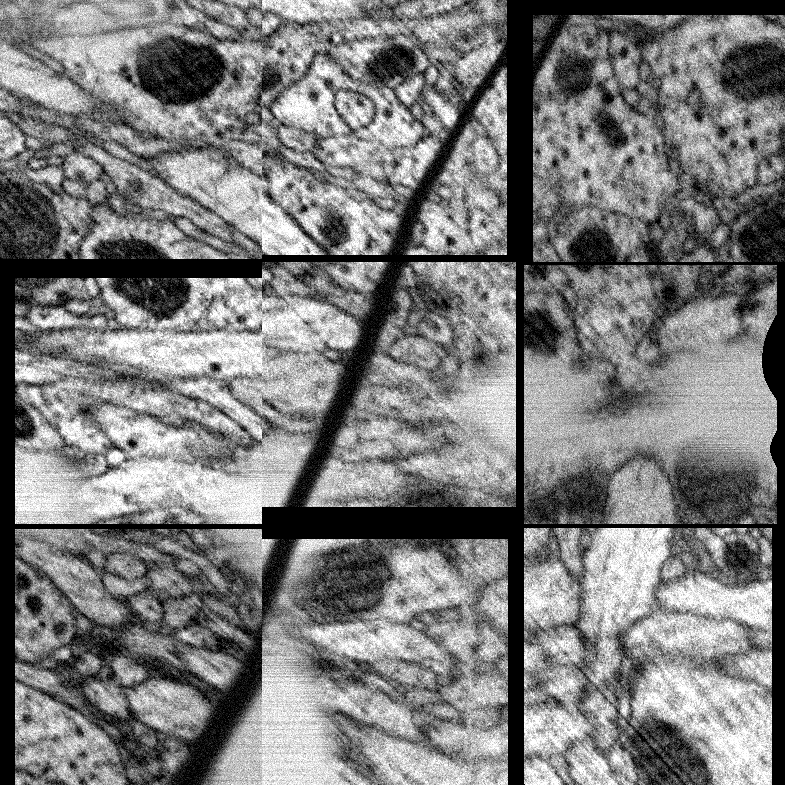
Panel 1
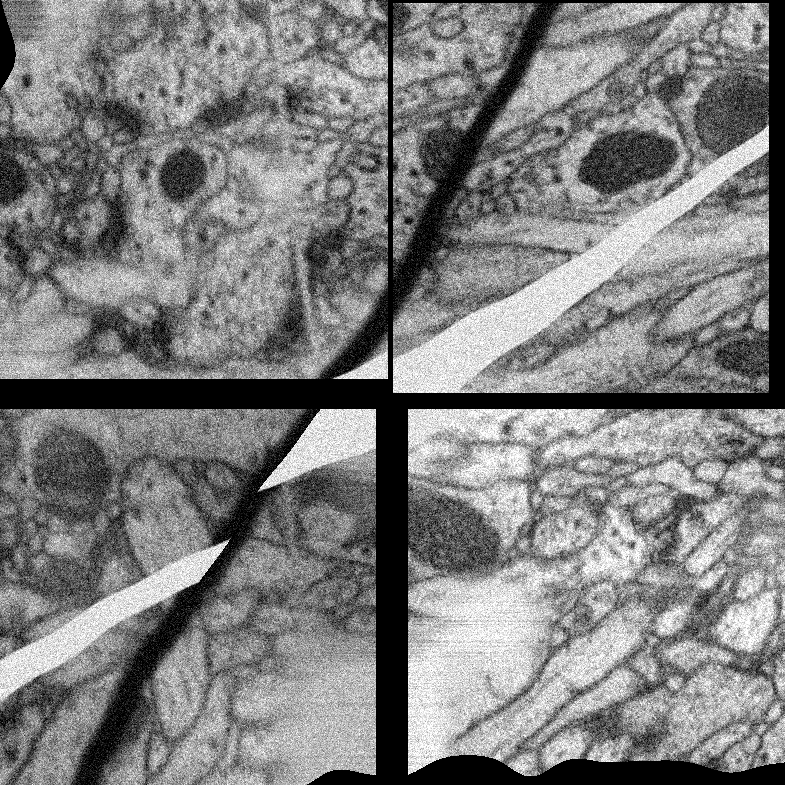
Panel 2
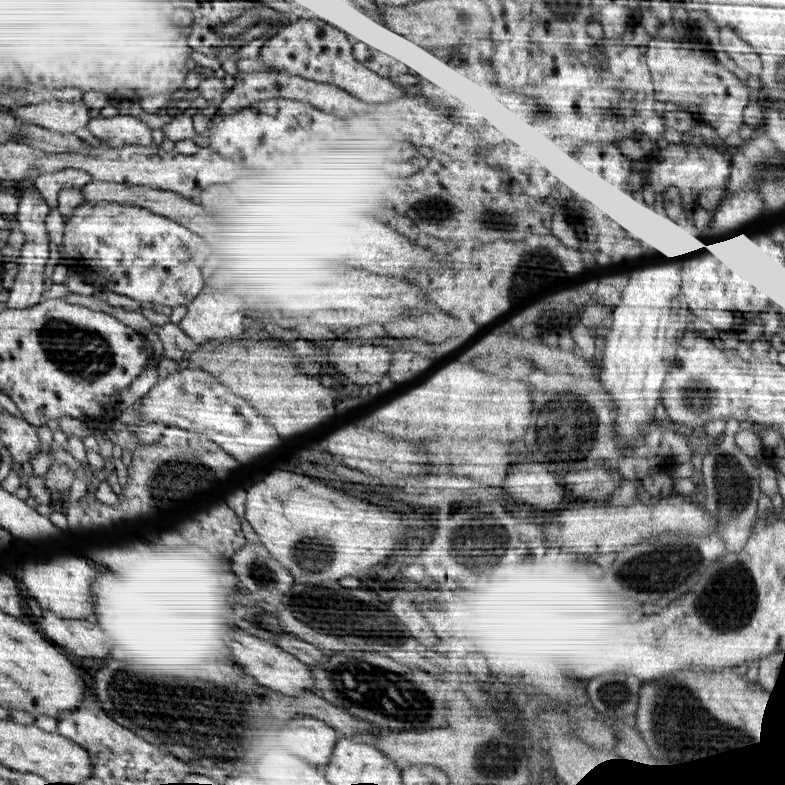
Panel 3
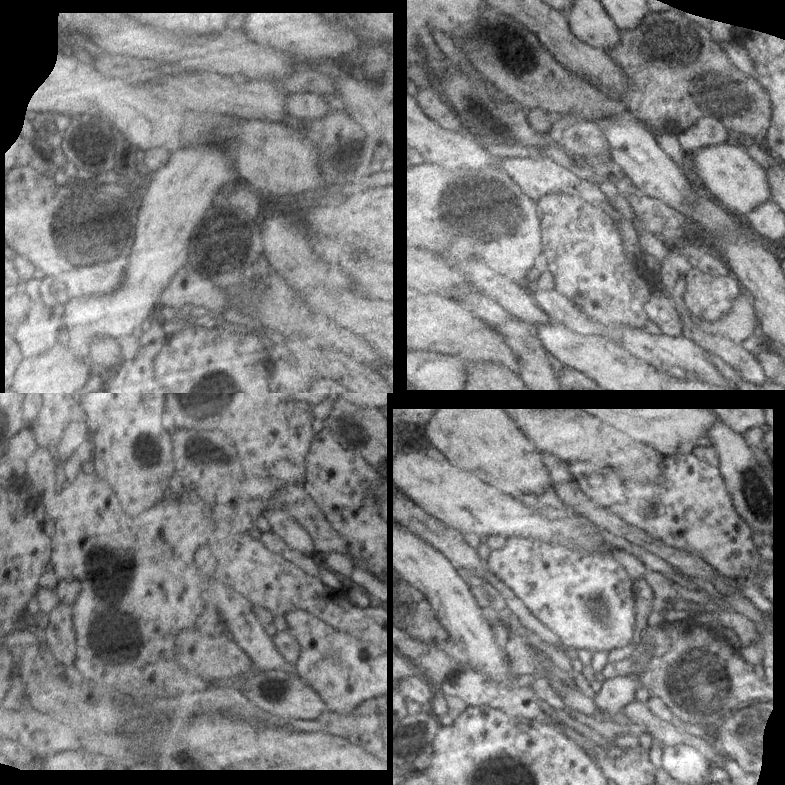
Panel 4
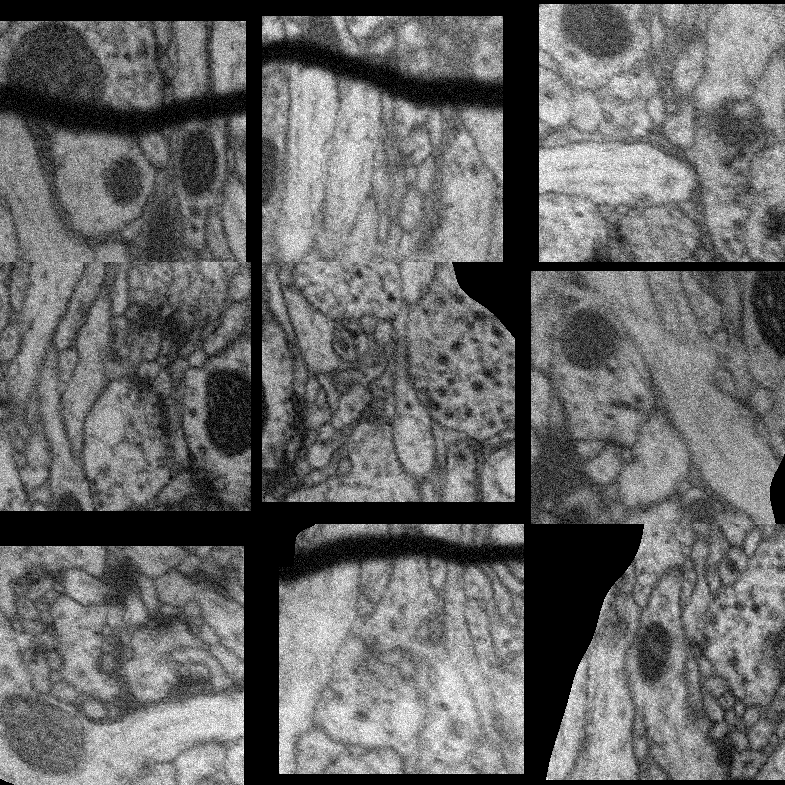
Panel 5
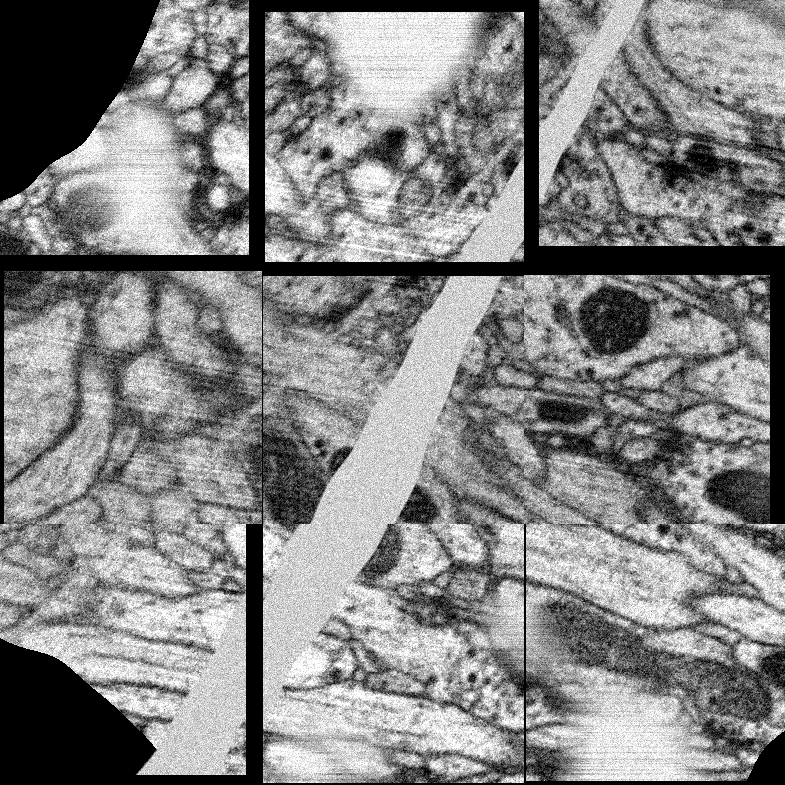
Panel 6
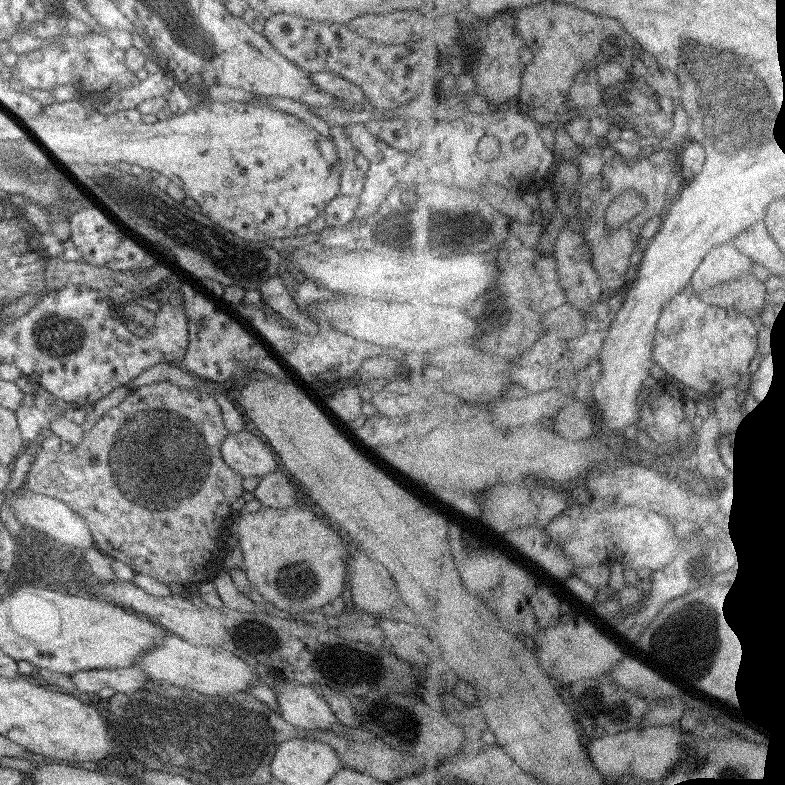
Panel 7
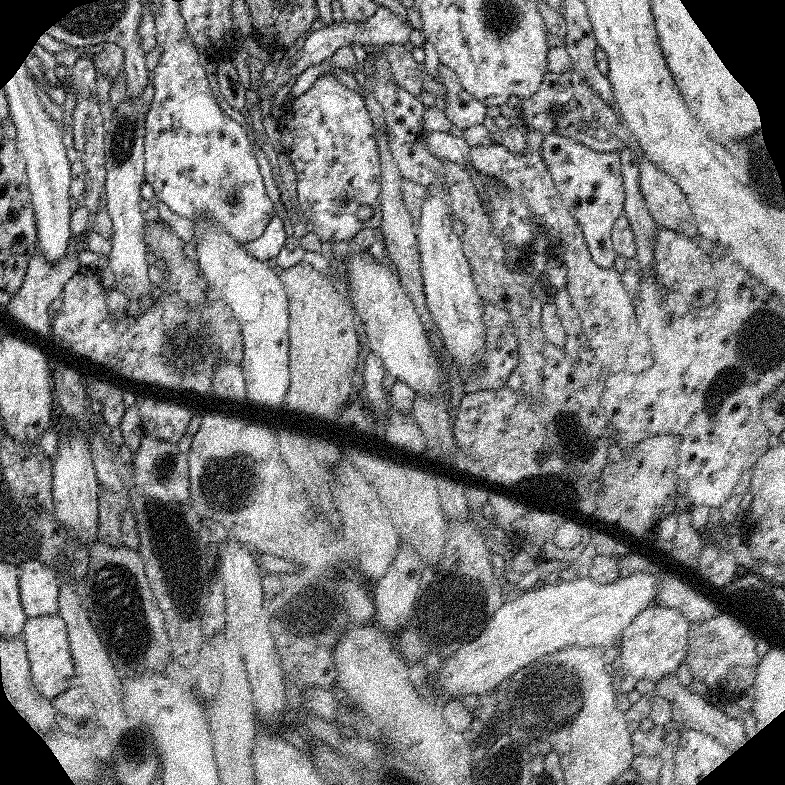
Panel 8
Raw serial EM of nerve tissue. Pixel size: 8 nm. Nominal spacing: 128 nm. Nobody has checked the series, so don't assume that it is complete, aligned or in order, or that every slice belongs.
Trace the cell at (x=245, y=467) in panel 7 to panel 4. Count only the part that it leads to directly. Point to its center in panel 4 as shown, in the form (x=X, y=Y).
(x=666, y=421)

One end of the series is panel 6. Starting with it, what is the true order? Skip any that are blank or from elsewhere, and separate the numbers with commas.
6, 2, 1, 4, 8, 3, 5, 7

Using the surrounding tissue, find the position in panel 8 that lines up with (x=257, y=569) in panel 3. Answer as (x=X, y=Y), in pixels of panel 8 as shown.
(x=159, y=461)

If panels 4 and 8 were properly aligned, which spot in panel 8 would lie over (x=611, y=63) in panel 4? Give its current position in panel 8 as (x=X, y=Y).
(x=41, y=535)

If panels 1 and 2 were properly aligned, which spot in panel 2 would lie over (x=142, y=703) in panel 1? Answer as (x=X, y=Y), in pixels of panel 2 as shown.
(x=741, y=623)

